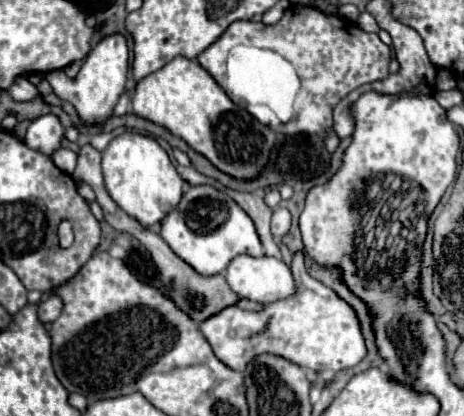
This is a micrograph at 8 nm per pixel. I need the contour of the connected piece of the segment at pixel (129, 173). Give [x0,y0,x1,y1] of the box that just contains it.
[102,133,184,227]

